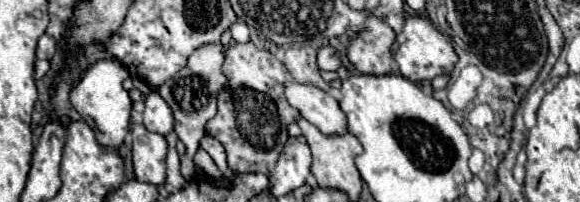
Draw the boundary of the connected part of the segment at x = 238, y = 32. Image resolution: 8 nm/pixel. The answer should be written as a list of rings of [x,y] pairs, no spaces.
[[[235,22],[229,30],[231,30],[231,36],[235,42],[247,42],[249,40],[249,28],[245,22]]]

